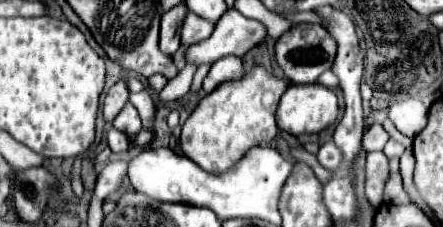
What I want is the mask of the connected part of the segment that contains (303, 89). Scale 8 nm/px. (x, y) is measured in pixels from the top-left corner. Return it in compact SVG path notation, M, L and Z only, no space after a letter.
M320 83L290 85L276 111L276 123L290 135L320 133L336 121L338 99Z

